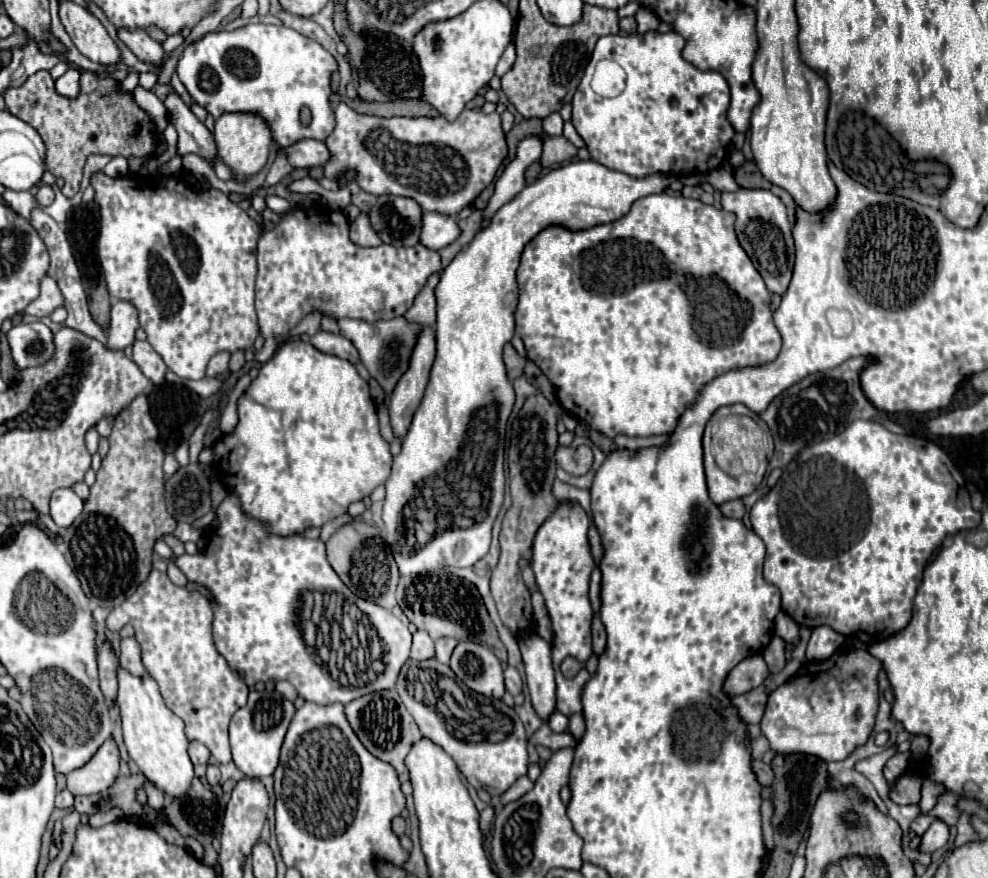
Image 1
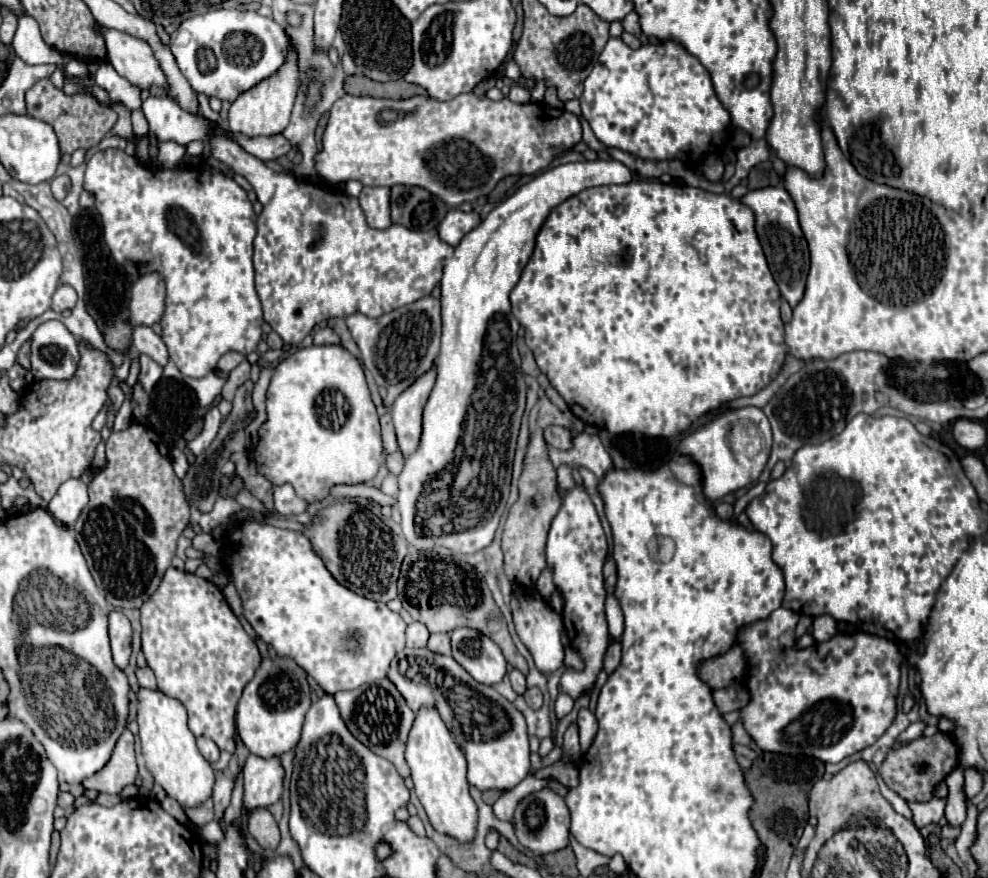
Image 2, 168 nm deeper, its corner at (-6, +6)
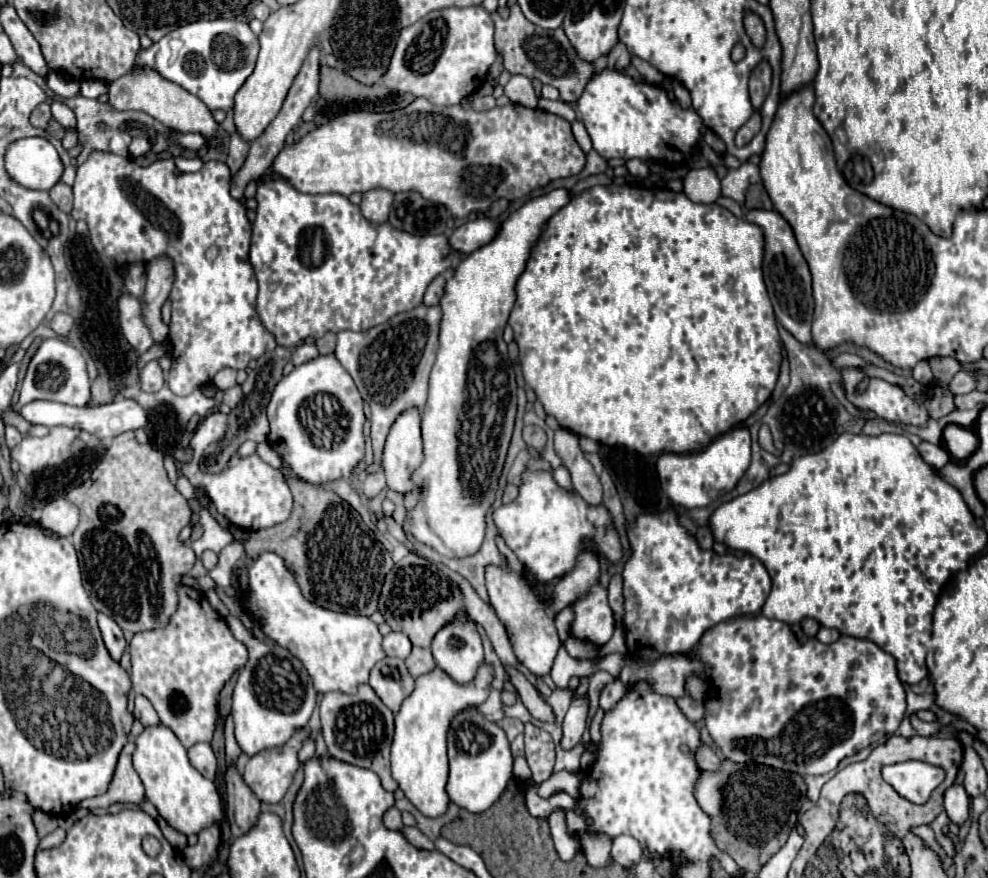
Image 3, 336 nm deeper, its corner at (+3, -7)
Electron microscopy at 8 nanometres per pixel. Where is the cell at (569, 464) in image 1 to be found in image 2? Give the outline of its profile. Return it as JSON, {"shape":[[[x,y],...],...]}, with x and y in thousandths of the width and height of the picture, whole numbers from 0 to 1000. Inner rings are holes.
{"shape":[[[557,484],[551,489],[551,500],[555,507],[563,509],[563,511],[577,511],[579,509],[579,495],[575,489],[565,486],[565,484]]]}

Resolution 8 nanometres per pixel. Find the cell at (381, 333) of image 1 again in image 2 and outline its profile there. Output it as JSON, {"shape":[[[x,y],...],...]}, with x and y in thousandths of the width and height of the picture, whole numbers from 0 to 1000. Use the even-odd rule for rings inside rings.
{"shape":[[[437,336],[433,338],[427,338],[415,347],[409,347],[409,350],[403,350],[383,363],[377,363],[377,361],[370,361],[366,356],[358,356],[350,363],[352,368],[352,375],[356,379],[356,386],[360,388],[362,397],[364,397],[364,407],[366,407],[366,413],[368,418],[377,425],[379,434],[383,441],[391,441],[393,450],[389,454],[389,461],[395,466],[399,454],[411,445],[423,429],[427,429],[433,420],[439,418],[441,413],[441,407],[443,407],[443,400],[445,400],[445,343],[439,341]]]}

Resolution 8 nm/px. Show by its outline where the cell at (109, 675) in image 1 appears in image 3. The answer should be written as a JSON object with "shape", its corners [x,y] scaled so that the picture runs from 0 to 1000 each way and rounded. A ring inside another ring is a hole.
{"shape":[[[100,699],[98,706],[100,706],[102,722],[104,722],[104,731],[106,731],[108,740],[110,740],[110,745],[112,745],[112,749],[116,754],[120,754],[122,745],[124,745],[124,740],[129,736],[127,727],[124,727],[124,718],[118,713],[118,708],[114,704],[110,704],[106,699]]]}

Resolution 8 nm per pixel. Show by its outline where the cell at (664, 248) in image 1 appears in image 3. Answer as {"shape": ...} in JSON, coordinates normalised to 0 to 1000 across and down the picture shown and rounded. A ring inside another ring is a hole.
{"shape":[[[600,212],[584,221],[574,235],[556,248],[548,264],[531,310],[525,314],[521,333],[523,342],[515,360],[515,371],[521,378],[525,410],[531,435],[541,444],[544,456],[556,474],[562,474],[566,485],[594,497],[614,508],[633,508],[647,517],[671,515],[705,515],[724,497],[740,490],[762,472],[782,446],[788,428],[790,394],[786,364],[776,337],[770,310],[772,298],[772,264],[754,248],[744,248],[728,232],[703,232],[691,219],[655,216],[639,212]]]}

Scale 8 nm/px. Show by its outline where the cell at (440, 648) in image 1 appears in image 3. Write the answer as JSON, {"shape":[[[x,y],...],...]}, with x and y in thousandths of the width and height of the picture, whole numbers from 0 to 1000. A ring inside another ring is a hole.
{"shape":[[[418,738],[418,743],[410,752],[410,756],[418,770],[434,768],[434,763],[440,763],[440,759],[442,759],[434,738]]]}

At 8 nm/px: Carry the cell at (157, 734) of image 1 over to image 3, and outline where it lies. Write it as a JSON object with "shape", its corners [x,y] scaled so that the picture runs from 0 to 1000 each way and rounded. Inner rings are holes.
{"shape":[[[149,827],[137,845],[135,875],[141,882],[149,911],[161,923],[161,927],[187,952],[201,950],[205,943],[224,934],[226,920],[220,897],[214,888],[205,886],[191,868],[189,854],[183,850],[181,841],[169,827]]]}

